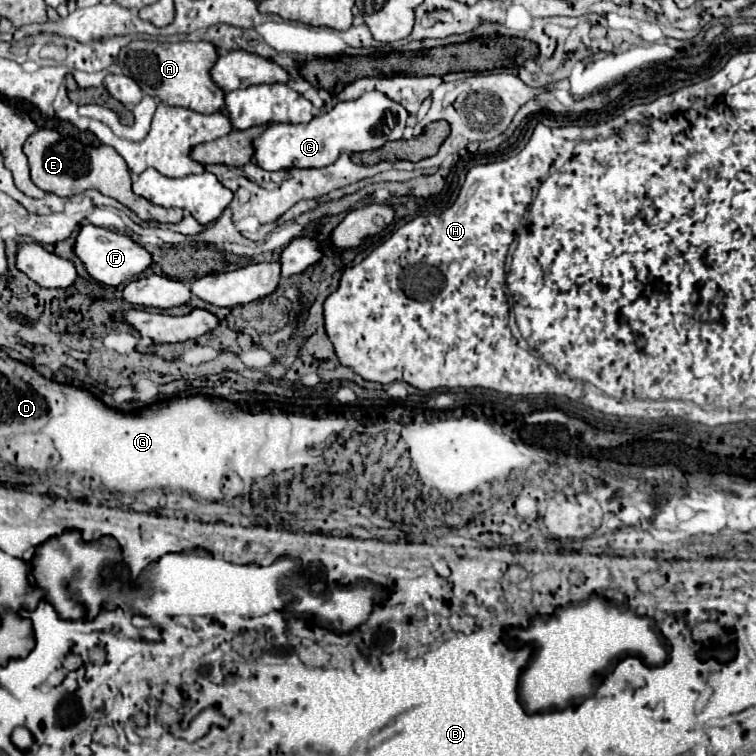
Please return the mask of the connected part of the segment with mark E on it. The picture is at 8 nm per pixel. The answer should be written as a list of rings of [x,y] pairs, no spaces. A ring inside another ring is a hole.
[[[41,128],[27,138],[23,150],[25,150],[25,156],[29,160],[31,180],[43,192],[57,194],[61,198],[69,198],[69,196],[81,194],[85,190],[99,190],[101,194],[111,196],[117,202],[121,202],[123,206],[127,206],[129,210],[133,210],[145,222],[153,220],[153,222],[161,222],[161,224],[177,224],[183,218],[183,210],[155,206],[149,200],[133,194],[129,168],[127,168],[125,160],[111,146],[93,148],[93,146],[87,146],[75,138],[59,136],[55,130]]]

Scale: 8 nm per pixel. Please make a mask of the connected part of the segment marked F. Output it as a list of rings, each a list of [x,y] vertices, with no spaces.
[[[93,224],[81,226],[81,230],[75,238],[75,244],[73,244],[73,252],[83,262],[87,274],[93,280],[107,284],[107,286],[119,286],[123,282],[131,280],[133,276],[141,274],[151,264],[149,252],[143,246],[135,244],[129,236],[119,234],[119,232],[111,232],[107,228],[99,228]]]

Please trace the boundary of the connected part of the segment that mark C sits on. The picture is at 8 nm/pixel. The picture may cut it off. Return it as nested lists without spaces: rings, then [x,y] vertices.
[[[367,92],[359,100],[339,102],[331,112],[315,116],[309,124],[271,124],[253,142],[253,160],[259,168],[275,172],[287,168],[323,168],[333,164],[343,152],[379,150],[383,144],[399,140],[409,114],[381,92]]]

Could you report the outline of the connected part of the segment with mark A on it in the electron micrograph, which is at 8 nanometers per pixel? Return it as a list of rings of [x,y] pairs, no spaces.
[[[135,40],[129,46],[125,46],[119,52],[117,64],[123,68],[123,74],[131,76],[143,90],[143,94],[159,98],[167,106],[185,106],[191,110],[197,110],[199,114],[215,114],[225,106],[225,92],[213,82],[211,78],[211,68],[217,62],[219,54],[213,50],[211,42],[151,42],[151,40]]]

